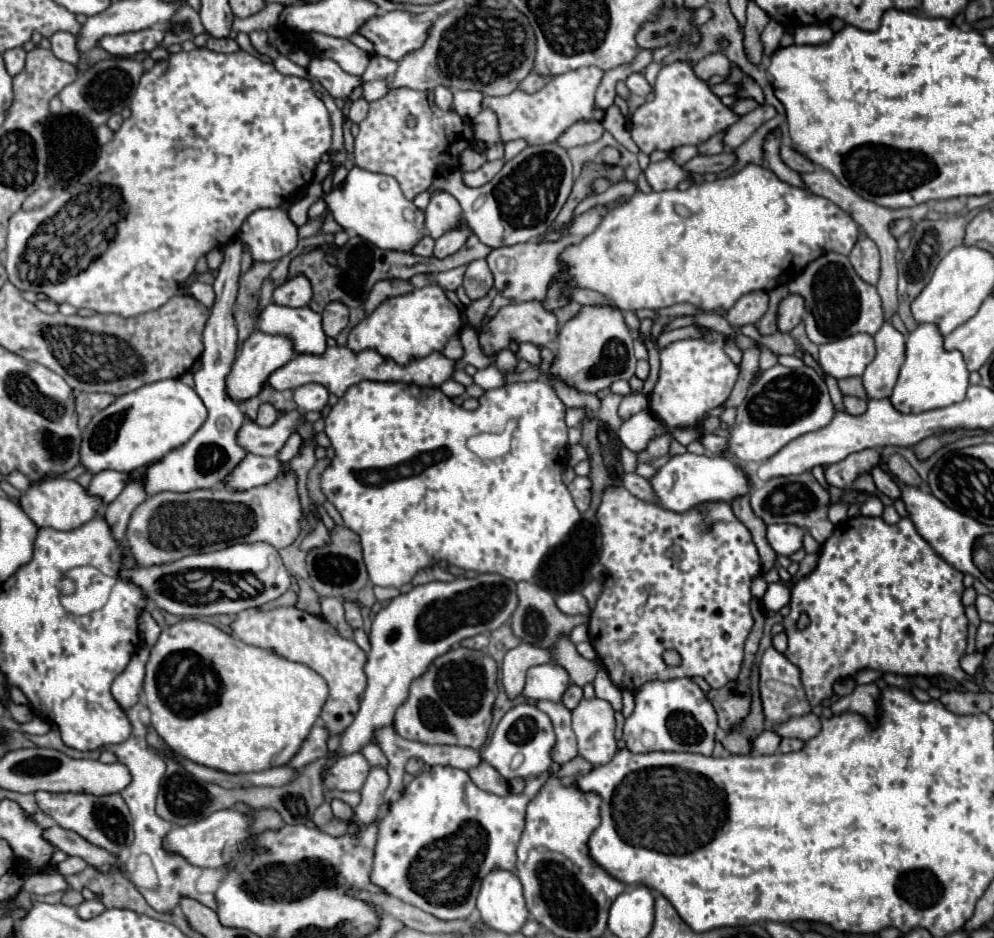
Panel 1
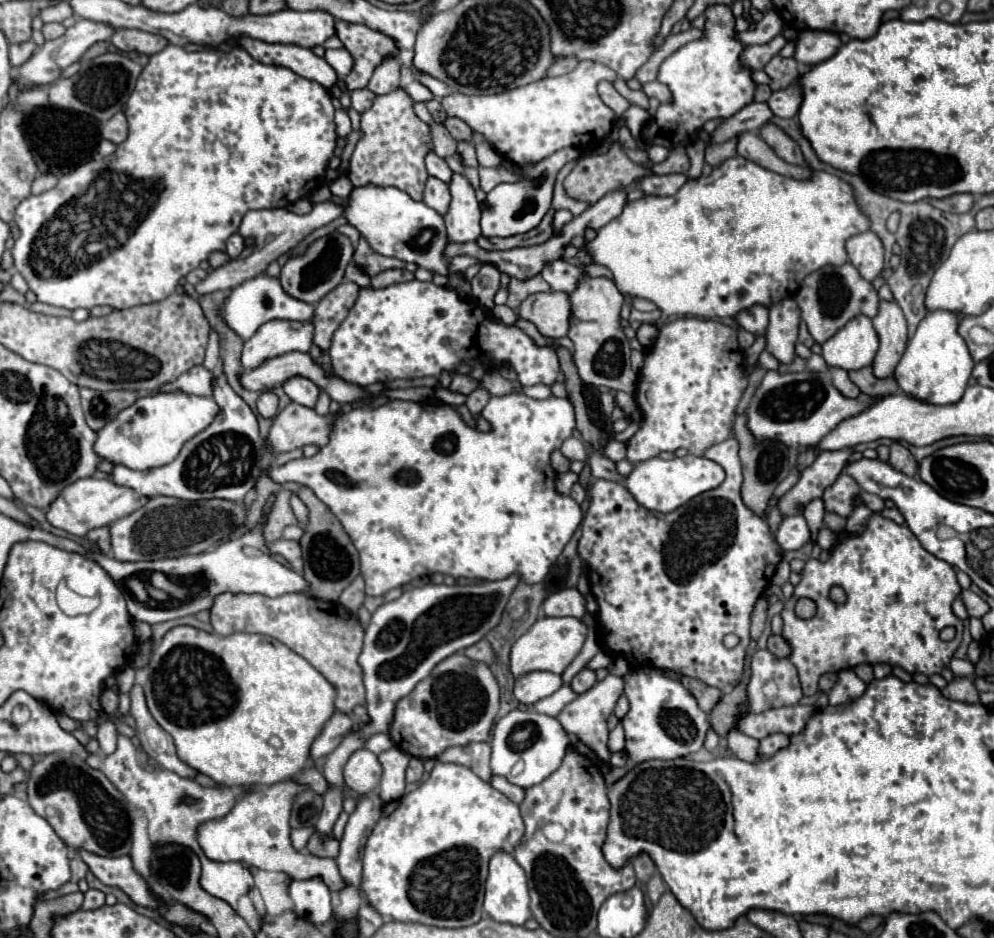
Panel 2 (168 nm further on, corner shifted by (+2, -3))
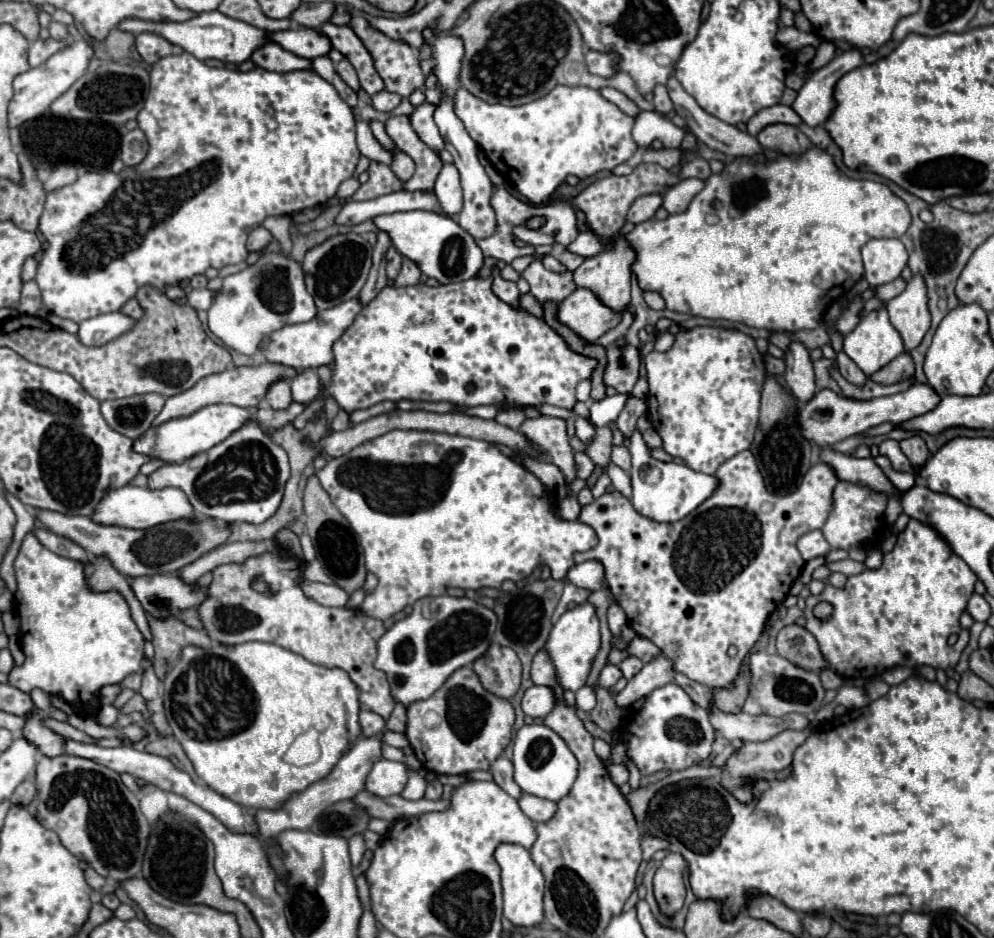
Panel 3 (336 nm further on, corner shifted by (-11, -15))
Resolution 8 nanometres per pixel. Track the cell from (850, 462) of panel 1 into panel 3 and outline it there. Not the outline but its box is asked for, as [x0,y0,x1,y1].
[574,451,838,689]

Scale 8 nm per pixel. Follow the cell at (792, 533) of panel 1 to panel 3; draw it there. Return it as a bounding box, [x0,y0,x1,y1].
[798,531,830,561]

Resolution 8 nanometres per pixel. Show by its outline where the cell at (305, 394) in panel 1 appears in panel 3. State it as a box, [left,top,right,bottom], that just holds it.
[292,369,320,405]

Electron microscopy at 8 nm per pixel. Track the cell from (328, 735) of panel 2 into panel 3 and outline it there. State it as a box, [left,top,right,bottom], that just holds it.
[360,709,386,737]

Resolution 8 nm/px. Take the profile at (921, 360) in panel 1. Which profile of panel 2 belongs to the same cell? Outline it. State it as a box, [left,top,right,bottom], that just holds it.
[895,311,975,405]

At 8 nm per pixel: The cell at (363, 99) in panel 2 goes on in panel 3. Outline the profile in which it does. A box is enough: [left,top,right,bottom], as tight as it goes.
[372,89,402,111]

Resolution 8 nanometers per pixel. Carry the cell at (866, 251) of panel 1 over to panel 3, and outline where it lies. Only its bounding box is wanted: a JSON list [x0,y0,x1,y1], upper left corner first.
[864,239,908,287]

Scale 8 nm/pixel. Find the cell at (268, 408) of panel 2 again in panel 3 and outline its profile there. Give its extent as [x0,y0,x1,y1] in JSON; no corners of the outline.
[264,379,292,409]

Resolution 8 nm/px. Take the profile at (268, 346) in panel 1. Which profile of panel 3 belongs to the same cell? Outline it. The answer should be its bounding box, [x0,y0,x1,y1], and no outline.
[260,299,362,369]

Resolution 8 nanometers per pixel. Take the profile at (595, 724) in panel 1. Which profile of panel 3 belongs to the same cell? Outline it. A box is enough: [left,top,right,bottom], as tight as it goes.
[614,653,676,707]

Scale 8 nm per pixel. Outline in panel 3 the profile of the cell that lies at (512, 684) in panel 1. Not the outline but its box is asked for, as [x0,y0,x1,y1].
[544,601,600,691]

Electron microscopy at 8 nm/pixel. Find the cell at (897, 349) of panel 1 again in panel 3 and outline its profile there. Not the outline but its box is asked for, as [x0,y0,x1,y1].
[886,275,930,351]

